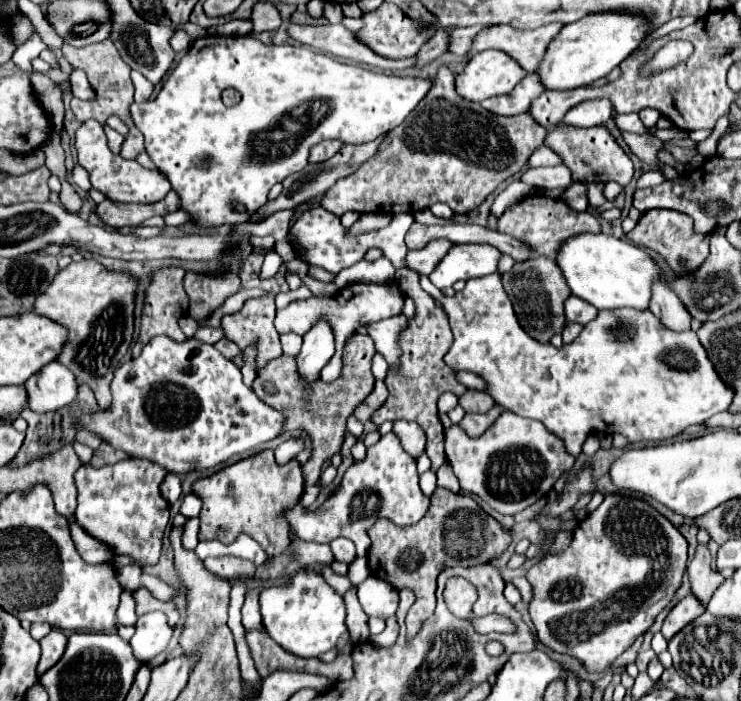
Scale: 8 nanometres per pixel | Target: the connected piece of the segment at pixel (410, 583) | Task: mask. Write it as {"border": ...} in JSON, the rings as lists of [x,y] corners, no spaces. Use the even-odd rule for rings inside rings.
{"border":[[[438,487],[432,495],[428,513],[408,529],[392,525],[388,519],[378,519],[368,531],[372,545],[368,549],[368,565],[374,569],[374,577],[388,581],[392,587],[410,589],[416,595],[416,603],[406,615],[408,637],[414,637],[420,625],[434,613],[436,607],[436,577],[446,567],[474,567],[490,563],[500,557],[512,543],[512,533],[504,529],[494,517],[462,493],[450,493]]]}

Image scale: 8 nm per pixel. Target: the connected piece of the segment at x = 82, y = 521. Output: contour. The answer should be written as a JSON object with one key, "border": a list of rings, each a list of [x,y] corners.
{"border":[[[124,459],[114,465],[94,469],[82,465],[76,471],[78,507],[74,513],[76,523],[94,539],[108,545],[116,555],[128,555],[138,567],[156,565],[162,551],[164,529],[168,525],[168,501],[160,495],[160,485],[166,471],[150,461]]]}

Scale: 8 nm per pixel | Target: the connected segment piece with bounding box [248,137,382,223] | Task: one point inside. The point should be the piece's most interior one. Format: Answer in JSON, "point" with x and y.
{"point":[313,180]}

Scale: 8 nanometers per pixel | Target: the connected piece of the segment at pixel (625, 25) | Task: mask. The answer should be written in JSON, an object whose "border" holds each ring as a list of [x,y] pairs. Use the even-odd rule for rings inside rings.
{"border":[[[596,13],[588,15],[576,23],[568,23],[550,41],[544,59],[534,71],[540,77],[544,89],[576,89],[586,87],[602,77],[606,77],[614,67],[618,67],[650,33],[652,29],[634,15],[620,13]]]}

